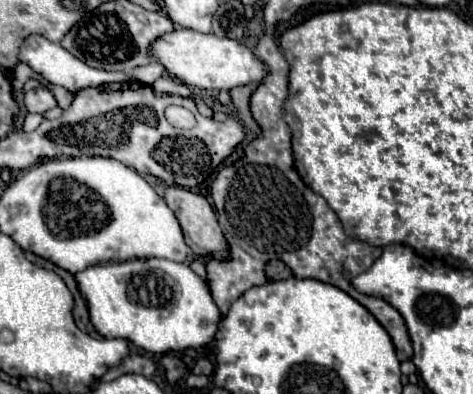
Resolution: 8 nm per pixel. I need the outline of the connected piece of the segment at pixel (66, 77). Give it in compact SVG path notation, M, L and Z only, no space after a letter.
M32 35L30 39L24 41L24 45L20 49L20 61L28 63L48 83L60 85L60 87L68 89L70 93L86 89L86 87L98 87L98 85L104 85L104 83L118 83L118 81L126 81L128 79L126 73L110 73L110 71L100 71L100 69L88 67L86 63L82 63L80 59L76 59L74 55L70 55L60 43L50 43L42 35Z

